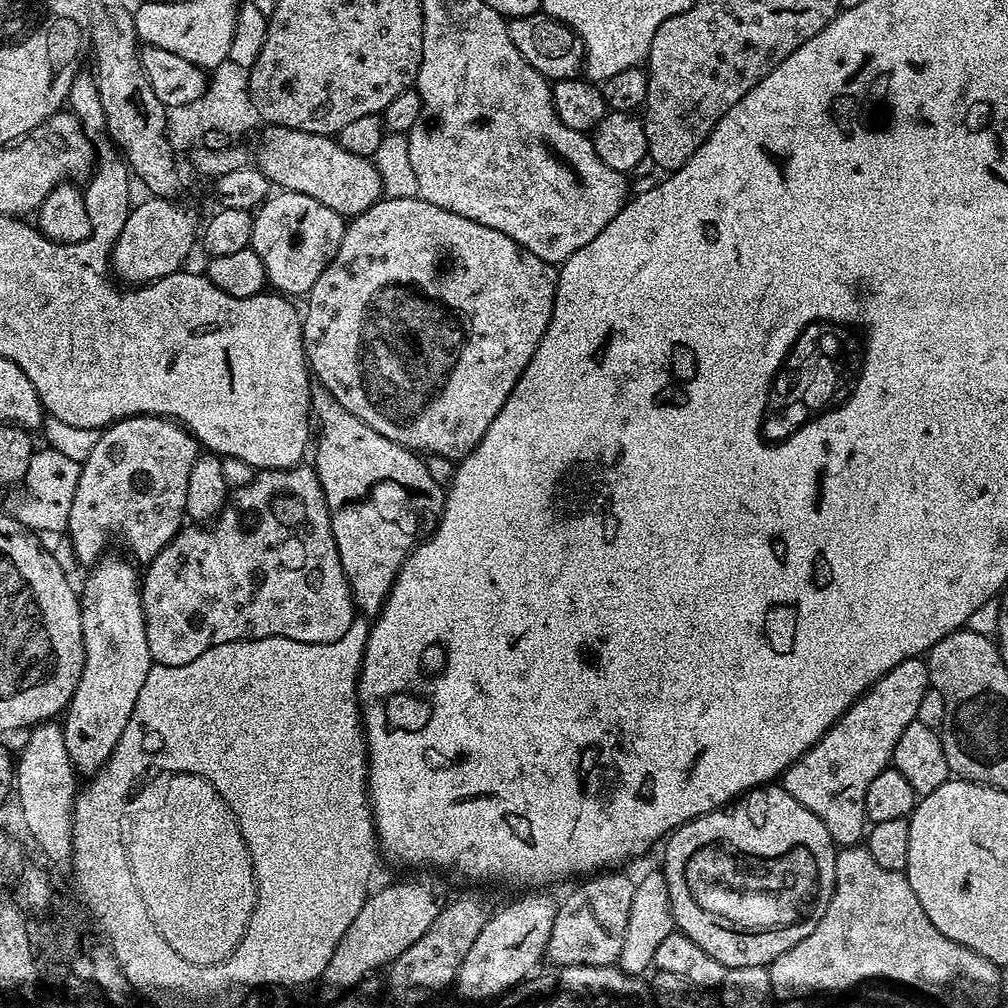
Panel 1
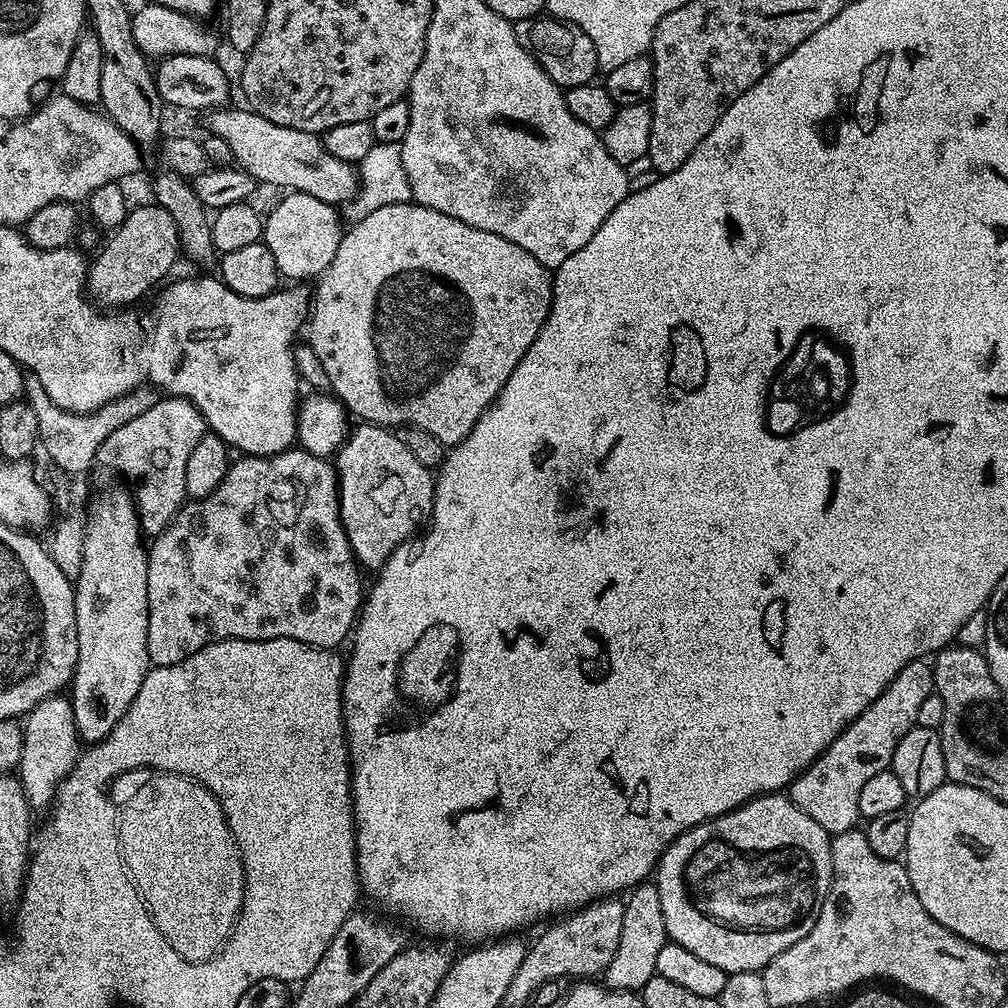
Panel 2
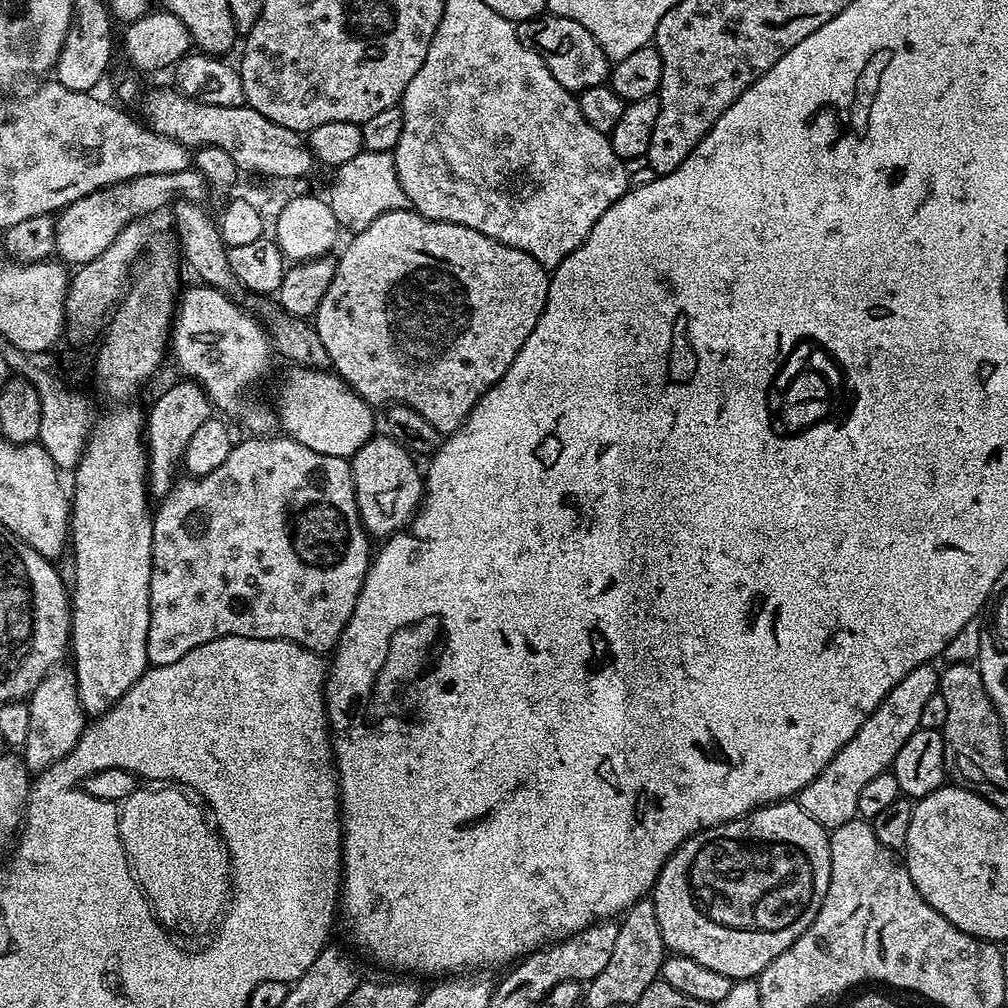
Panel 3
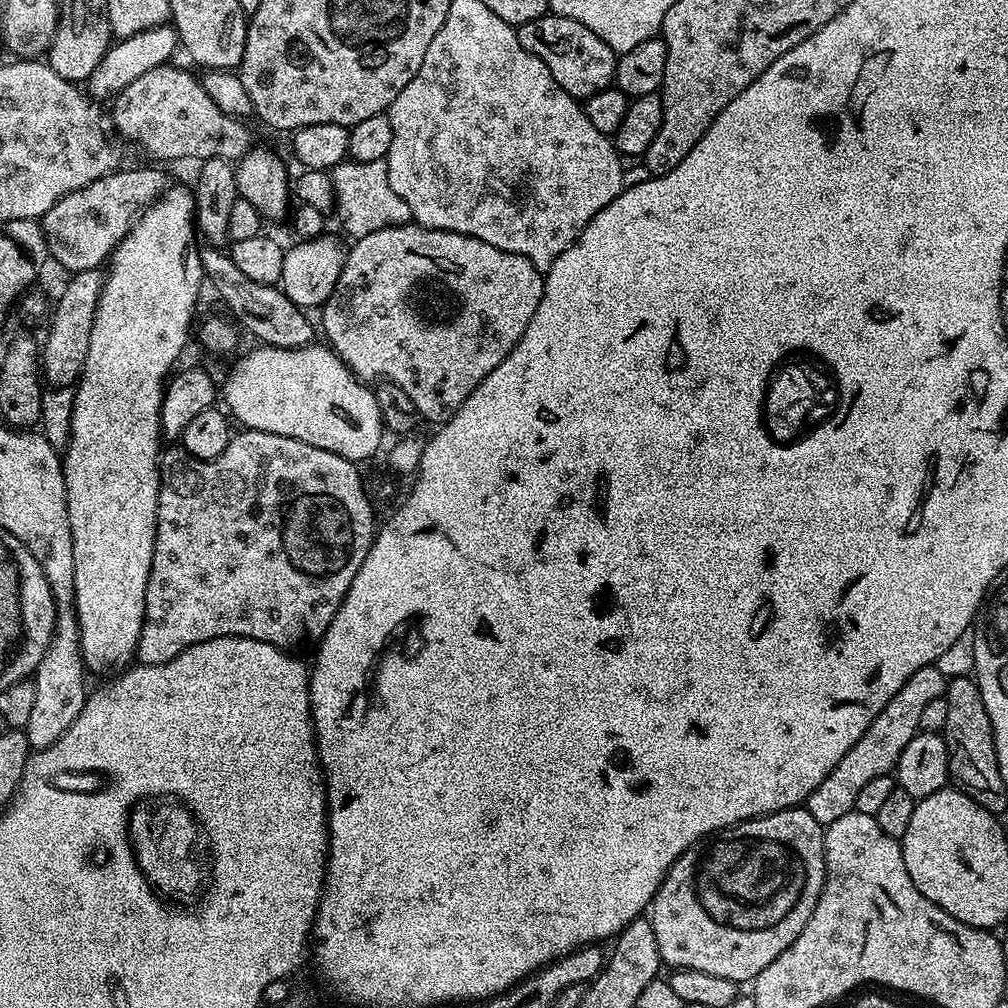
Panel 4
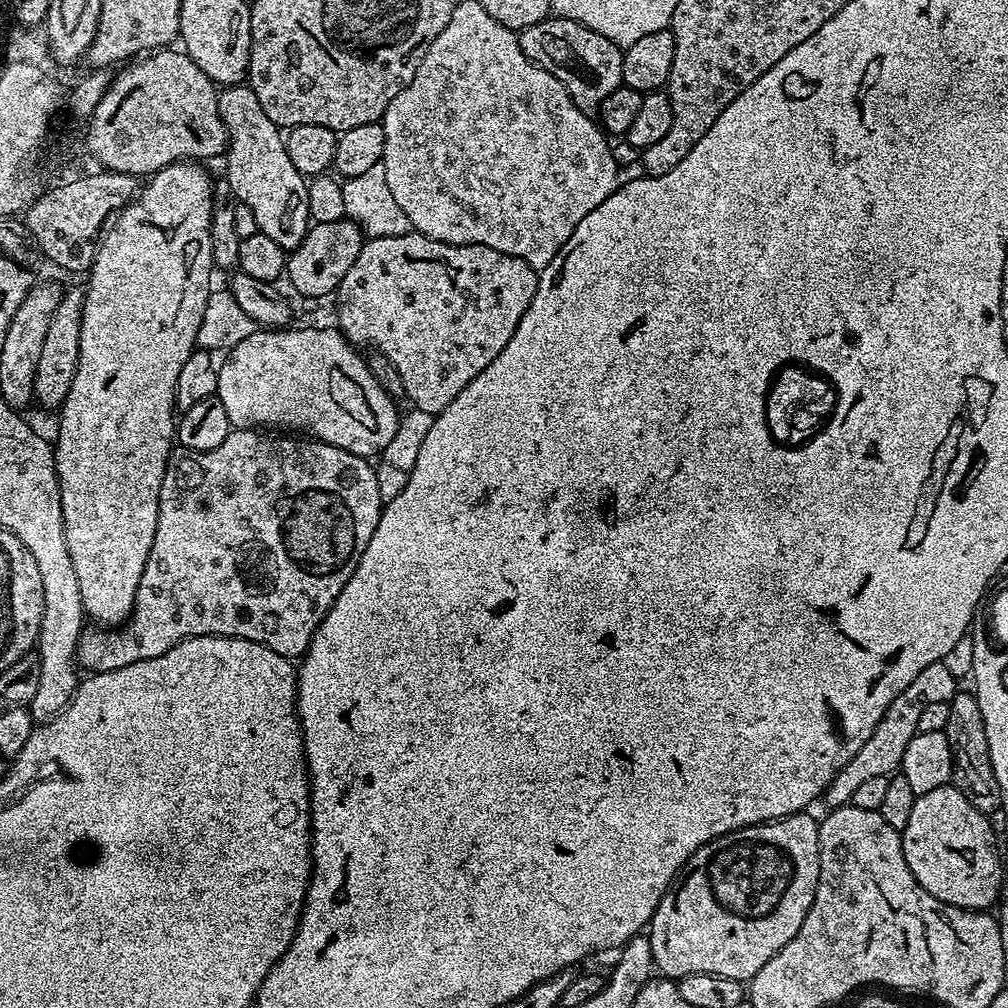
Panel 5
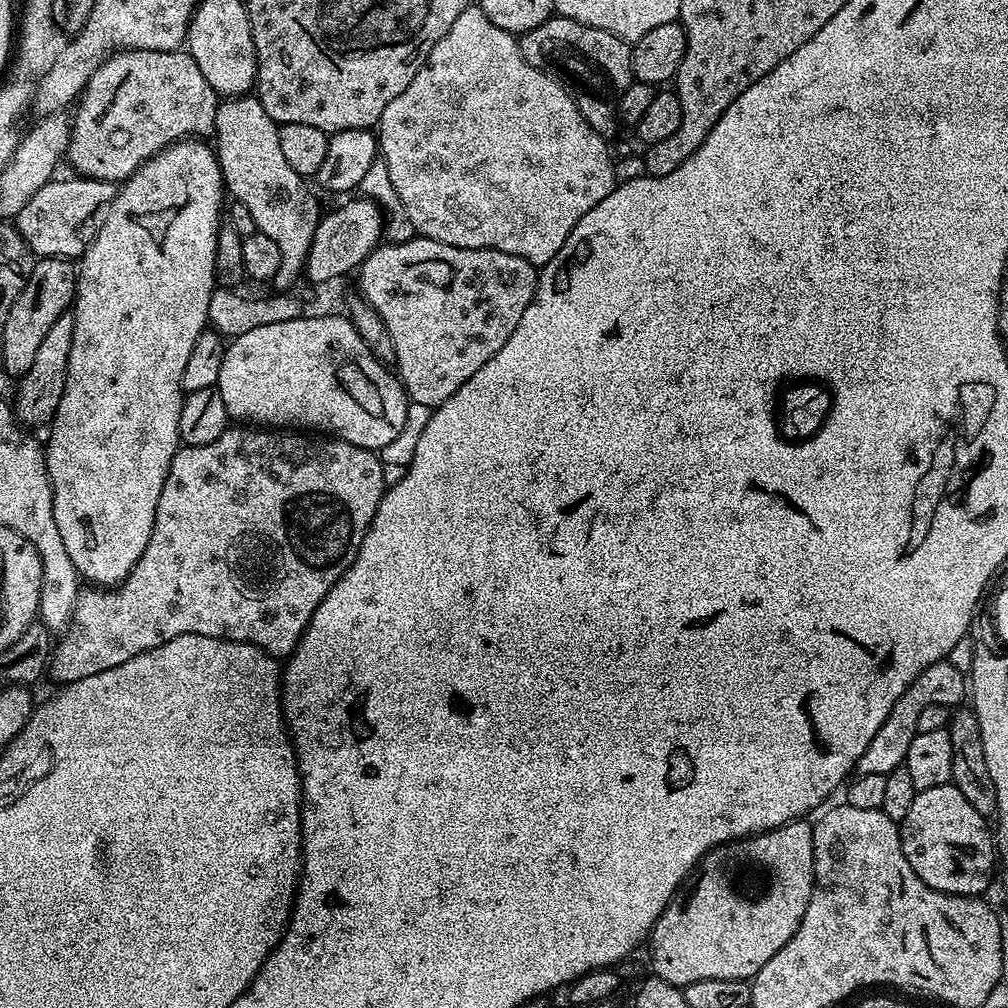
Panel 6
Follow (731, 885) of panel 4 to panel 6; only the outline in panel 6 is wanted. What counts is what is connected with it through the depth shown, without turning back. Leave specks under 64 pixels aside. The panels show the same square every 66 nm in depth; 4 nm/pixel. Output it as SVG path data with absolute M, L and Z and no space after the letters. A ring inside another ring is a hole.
M807 819L792 820L769 832L757 832L754 836L729 840L727 844L711 848L687 881L686 891L681 890L672 897L652 927L651 971L681 990L690 982L702 982L702 978L748 980L756 976L758 970L794 938L802 914L806 914L806 906L810 906L813 886L814 834Z

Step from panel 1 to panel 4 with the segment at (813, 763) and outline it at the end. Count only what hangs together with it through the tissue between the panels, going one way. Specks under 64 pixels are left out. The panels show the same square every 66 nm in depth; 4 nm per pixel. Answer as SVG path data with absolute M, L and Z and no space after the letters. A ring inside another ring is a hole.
M935 664L922 666L922 670L914 670L914 674L910 674L906 686L902 686L902 690L898 690L898 694L886 702L878 718L870 722L870 730L866 730L866 734L862 734L862 738L858 738L858 742L854 742L854 746L842 754L842 762L838 762L838 766L834 766L834 770L822 778L822 786L808 795L806 807L819 824L827 826L830 822L838 822L842 814L855 809L862 786L867 786L873 778L889 775L895 769L910 738L921 731L922 710L929 702L934 702L934 698L943 696L945 691L946 679Z

